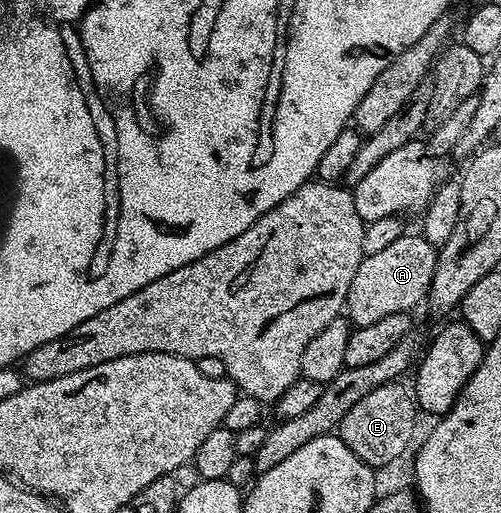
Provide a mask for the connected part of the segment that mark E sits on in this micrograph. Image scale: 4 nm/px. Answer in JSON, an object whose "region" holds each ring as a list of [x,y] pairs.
{"region":[[[395,381],[372,389],[368,397],[356,401],[356,405],[344,413],[338,426],[336,434],[342,438],[344,445],[348,445],[348,449],[352,449],[360,461],[375,469],[396,462],[414,439],[414,422],[420,416],[420,411],[411,388],[404,384],[405,382]]]}

